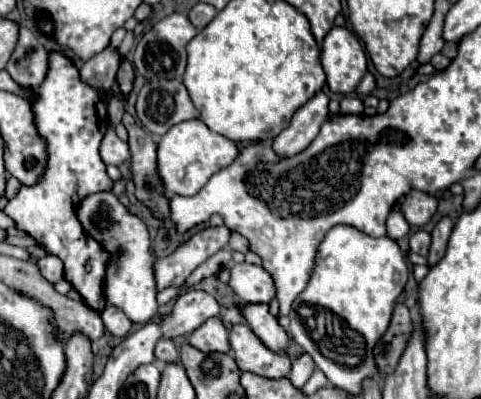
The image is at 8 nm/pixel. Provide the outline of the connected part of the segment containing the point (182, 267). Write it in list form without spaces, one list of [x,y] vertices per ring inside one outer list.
[[[227,226],[219,228],[205,228],[191,236],[183,246],[179,246],[171,256],[159,258],[153,252],[153,274],[157,292],[165,290],[167,286],[181,286],[183,280],[209,256],[229,244],[231,230]]]

